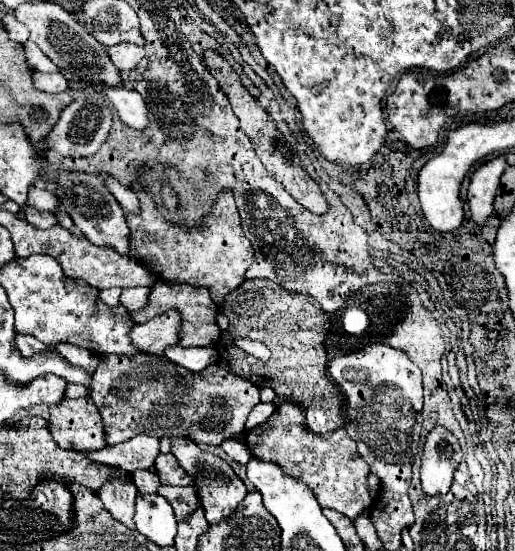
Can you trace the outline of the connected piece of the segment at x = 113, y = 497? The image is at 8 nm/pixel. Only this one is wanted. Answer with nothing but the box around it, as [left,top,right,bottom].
[98,466,138,530]

